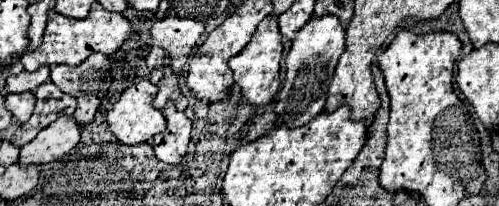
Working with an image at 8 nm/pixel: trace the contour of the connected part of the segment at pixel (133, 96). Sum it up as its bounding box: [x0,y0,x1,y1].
[107,79,167,145]

